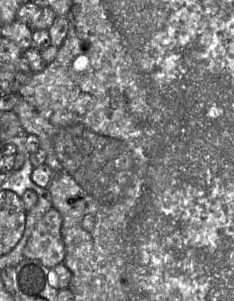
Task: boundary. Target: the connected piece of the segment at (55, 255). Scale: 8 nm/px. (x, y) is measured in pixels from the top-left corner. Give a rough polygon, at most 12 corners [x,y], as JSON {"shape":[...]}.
{"shape":[[52,207],[36,224],[24,258],[49,269],[63,263],[61,214]]}

